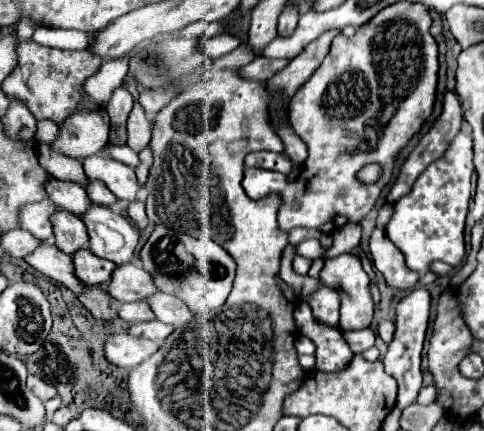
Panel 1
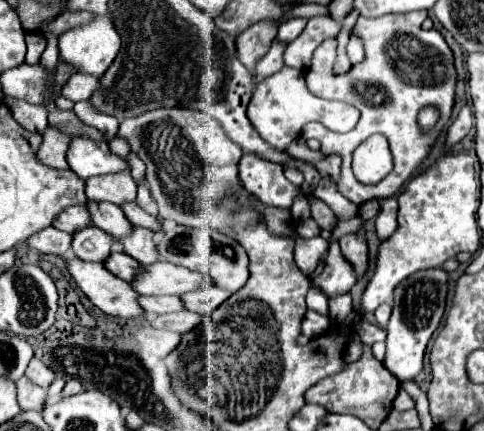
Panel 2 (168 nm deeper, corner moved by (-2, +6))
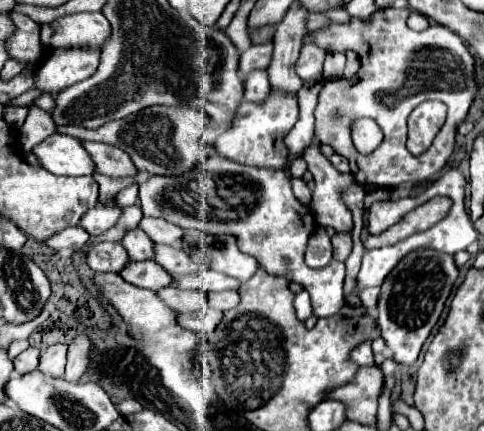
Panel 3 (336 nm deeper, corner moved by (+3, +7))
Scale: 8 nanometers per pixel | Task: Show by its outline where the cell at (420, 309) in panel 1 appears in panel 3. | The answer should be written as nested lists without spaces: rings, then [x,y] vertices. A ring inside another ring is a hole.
[[[414,251],[406,255],[386,277],[378,301],[378,327],[386,347],[392,351],[392,359],[400,365],[414,365],[420,355],[422,343],[428,339],[432,327],[436,325],[444,303],[456,283],[458,269],[452,255],[440,251]]]

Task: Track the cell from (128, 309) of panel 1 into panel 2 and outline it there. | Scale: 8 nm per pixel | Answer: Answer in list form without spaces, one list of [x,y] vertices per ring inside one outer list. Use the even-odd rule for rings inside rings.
[[[141,296],[139,304],[143,306],[143,310],[155,312],[155,314],[183,310],[183,300],[179,296]]]

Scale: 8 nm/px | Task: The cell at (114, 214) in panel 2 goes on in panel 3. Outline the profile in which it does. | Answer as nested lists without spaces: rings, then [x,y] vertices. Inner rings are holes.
[[[138,227],[136,229],[128,229],[120,243],[122,243],[122,247],[128,249],[132,261],[142,261],[142,259],[152,259],[154,257],[152,239]]]

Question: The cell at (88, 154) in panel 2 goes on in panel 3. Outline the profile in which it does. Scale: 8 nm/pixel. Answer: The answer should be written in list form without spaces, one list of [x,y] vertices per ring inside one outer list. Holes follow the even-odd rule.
[[[54,133],[46,137],[40,145],[36,145],[32,151],[38,155],[42,167],[54,175],[78,177],[94,175],[96,171],[90,153],[86,153],[82,145],[82,139],[72,135]]]

